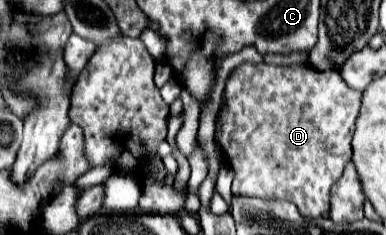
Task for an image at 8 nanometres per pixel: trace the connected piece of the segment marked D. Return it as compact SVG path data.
M252 65L236 67L226 79L222 107L216 115L216 143L224 155L224 165L234 171L232 195L286 199L298 207L302 217L326 217L330 211L330 187L340 179L344 165L352 157L352 133L360 115L360 93L352 91L338 71L318 71L310 65Z

